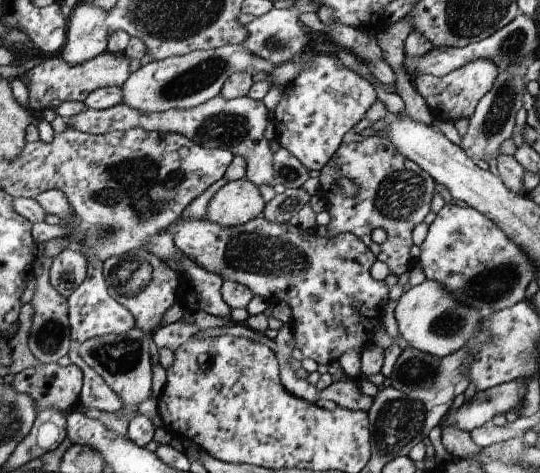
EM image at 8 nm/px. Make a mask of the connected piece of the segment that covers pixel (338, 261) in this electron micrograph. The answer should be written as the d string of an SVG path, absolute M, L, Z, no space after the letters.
M262 214L240 226L220 226L210 222L207 217L195 219L180 216L165 232L170 232L177 248L202 268L218 274L223 280L247 286L267 301L274 298L276 304L282 300L287 302L291 307L296 346L304 357L318 364L329 365L339 361L347 351L360 355L373 342L375 328L383 315L382 300L388 298L390 288L384 280L372 278L370 268L378 257L355 234L321 237L315 229L304 230L298 224L268 222L262 218Z

